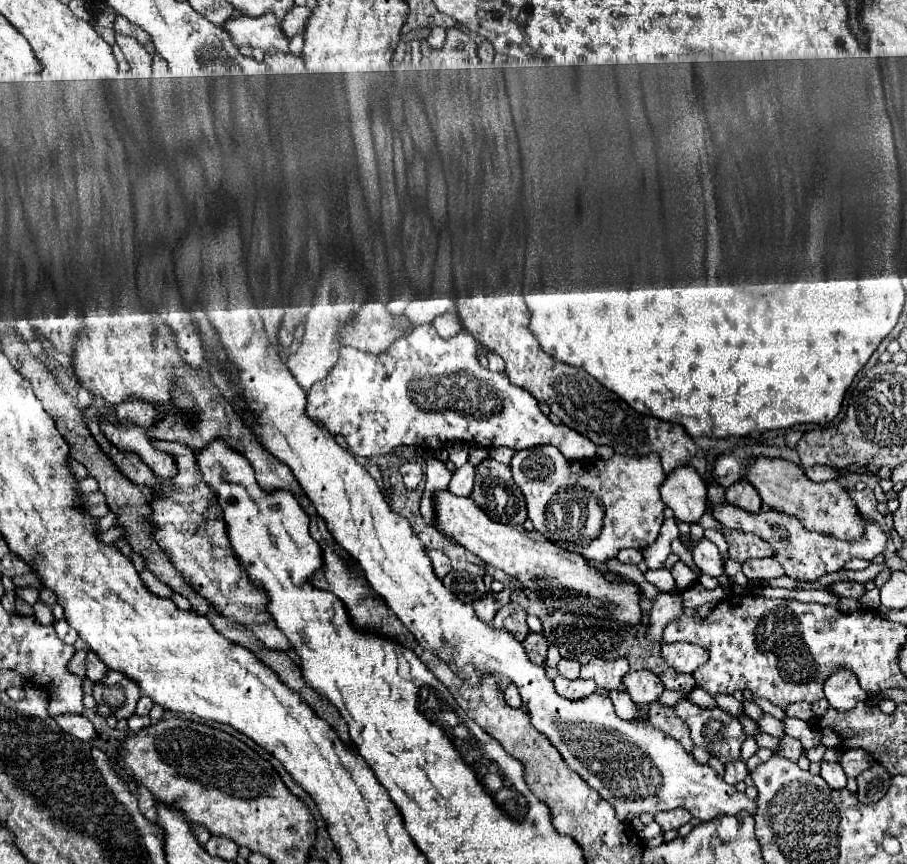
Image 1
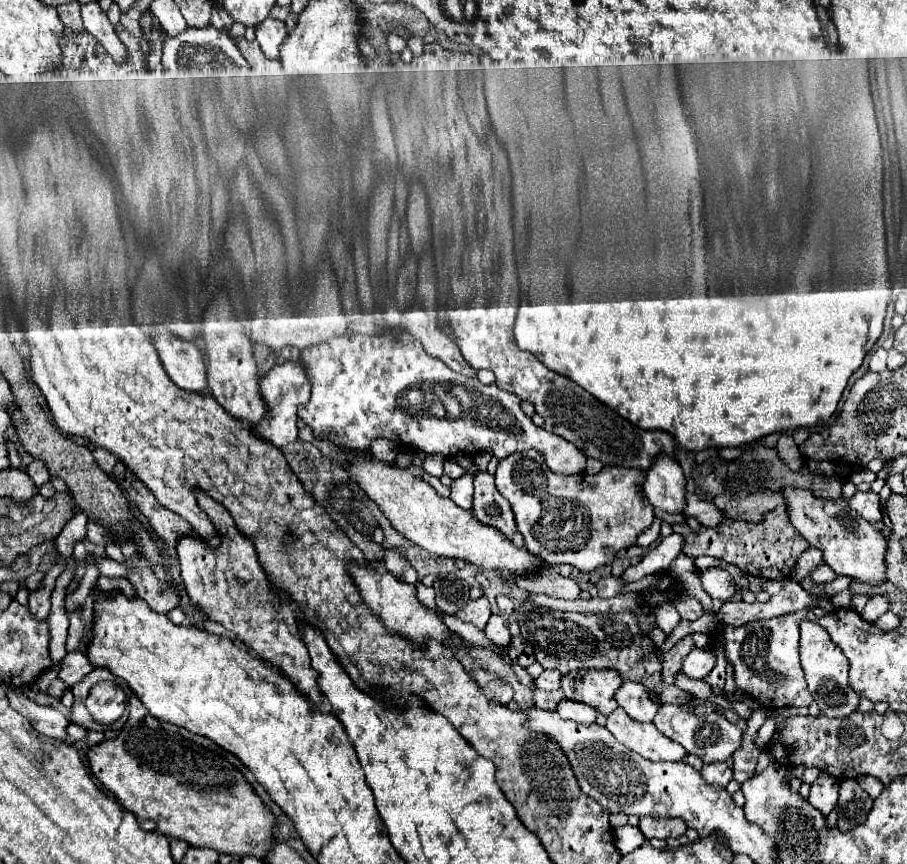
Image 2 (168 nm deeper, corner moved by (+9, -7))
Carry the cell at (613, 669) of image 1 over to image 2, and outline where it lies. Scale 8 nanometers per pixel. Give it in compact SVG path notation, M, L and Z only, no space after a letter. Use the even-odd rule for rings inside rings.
M578 669L562 677L562 691L566 699L582 701L608 715L618 707L614 691L620 683L614 669Z

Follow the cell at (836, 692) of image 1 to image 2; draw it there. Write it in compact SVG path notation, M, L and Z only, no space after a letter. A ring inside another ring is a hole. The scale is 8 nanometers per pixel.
M802 621L800 623L800 661L802 661L806 681L808 681L808 689L814 697L814 701L818 703L820 711L826 717L844 719L852 711L858 709L860 699L852 691L852 687L848 685L848 659L832 643L828 633L820 625L816 625L814 621Z

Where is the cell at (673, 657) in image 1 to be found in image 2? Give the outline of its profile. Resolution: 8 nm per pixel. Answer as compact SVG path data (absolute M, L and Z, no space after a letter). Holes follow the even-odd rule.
M694 647L682 661L682 673L690 679L702 679L712 671L714 663L716 663L716 657L710 649Z

